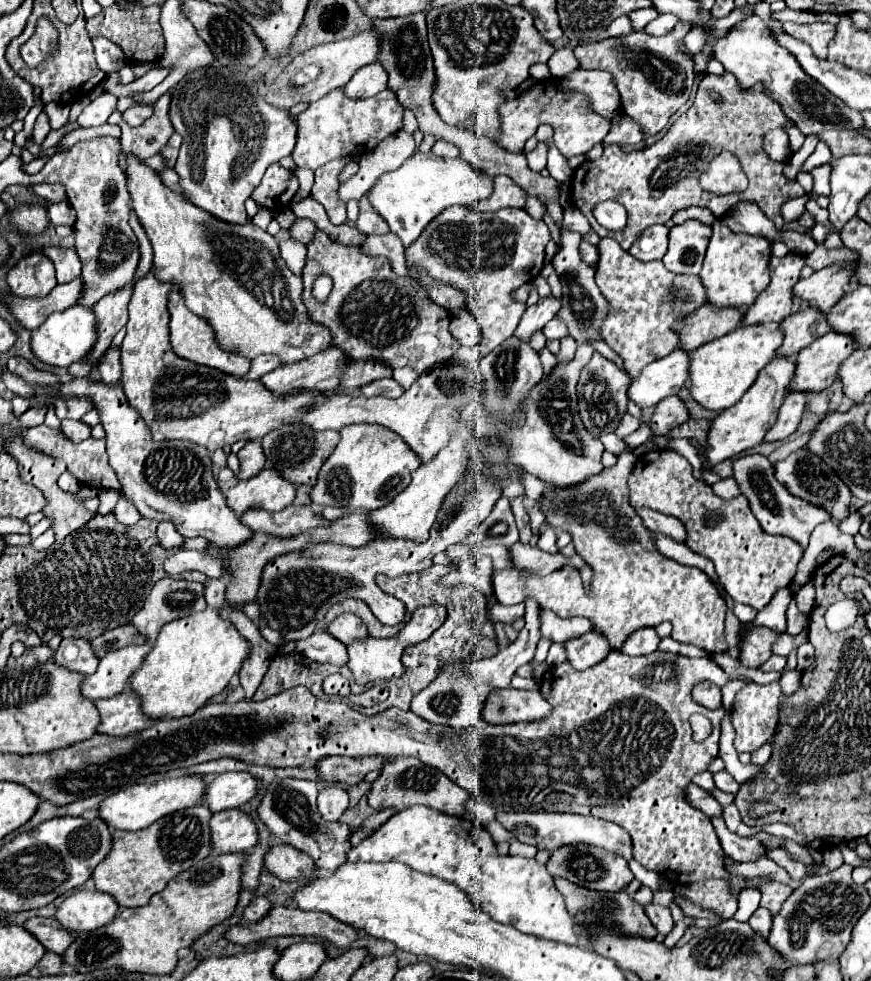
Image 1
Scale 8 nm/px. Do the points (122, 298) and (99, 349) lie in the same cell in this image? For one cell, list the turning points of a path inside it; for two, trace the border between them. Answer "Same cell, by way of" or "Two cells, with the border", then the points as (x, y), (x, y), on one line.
Same cell, by way of (105, 335)

